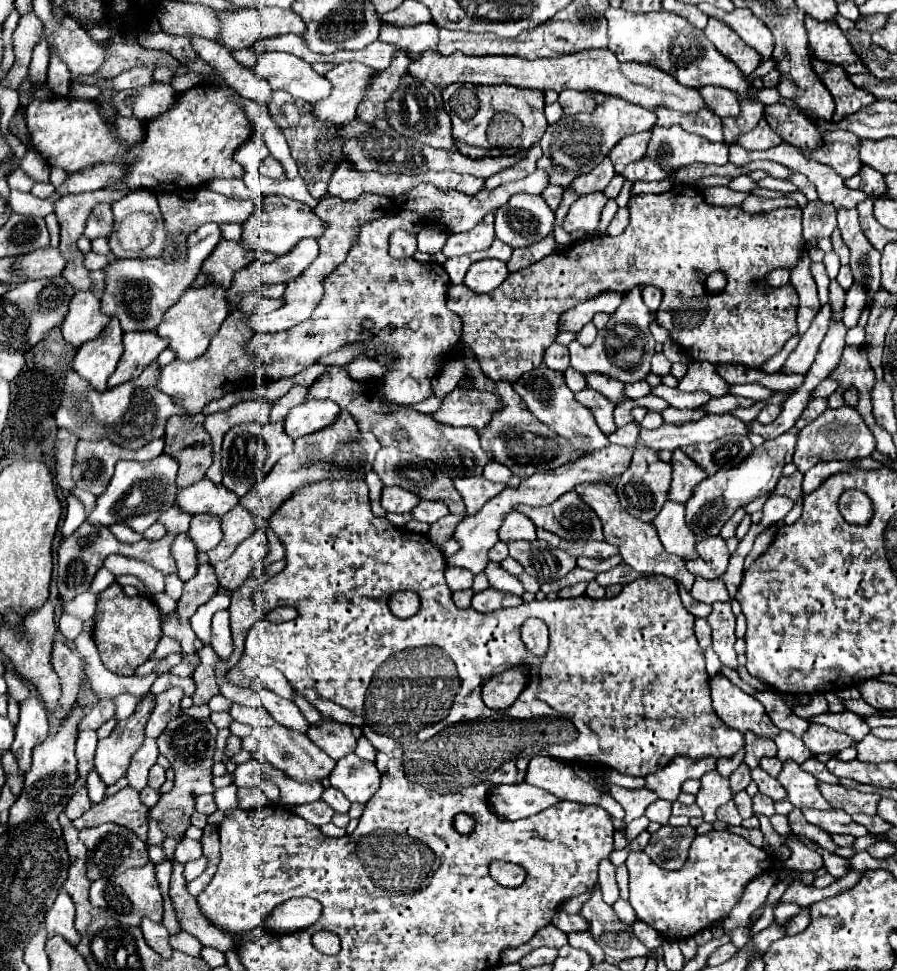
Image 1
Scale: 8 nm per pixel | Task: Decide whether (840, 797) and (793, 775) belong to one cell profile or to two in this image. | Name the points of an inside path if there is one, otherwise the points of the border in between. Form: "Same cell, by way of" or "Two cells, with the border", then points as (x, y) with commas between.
Two cells, with the border (819, 782), (819, 789), (821, 790), (823, 797), (825, 797), (825, 799), (834, 807), (834, 809)

